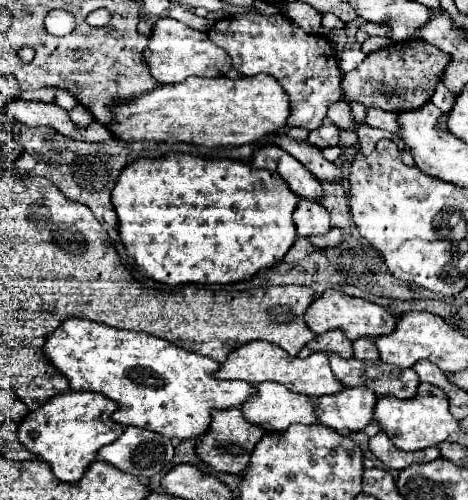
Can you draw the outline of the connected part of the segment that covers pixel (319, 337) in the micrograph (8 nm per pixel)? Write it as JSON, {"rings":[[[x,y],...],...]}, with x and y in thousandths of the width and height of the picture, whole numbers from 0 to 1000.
{"rings":[[[701,660],[692,668],[675,668],[641,704],[641,716],[662,712],[667,704],[714,704],[731,716],[752,716],[752,684],[726,660]]]}

